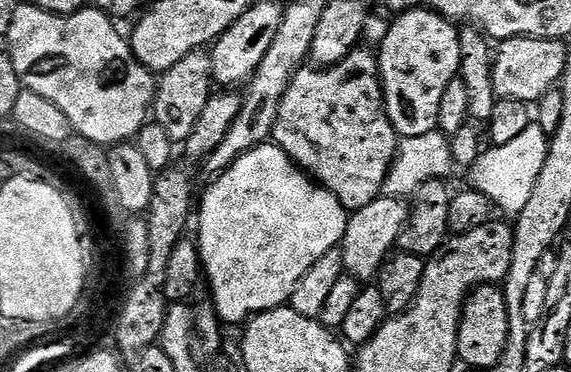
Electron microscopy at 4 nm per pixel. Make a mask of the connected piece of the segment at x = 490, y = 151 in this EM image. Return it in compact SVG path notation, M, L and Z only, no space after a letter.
M532 123L528 129L521 131L521 135L517 135L517 139L504 145L484 148L469 170L470 184L487 196L498 212L500 209L510 215L519 214L529 195L533 195L533 183L537 183L537 175L541 175L548 140L543 128L538 123Z

